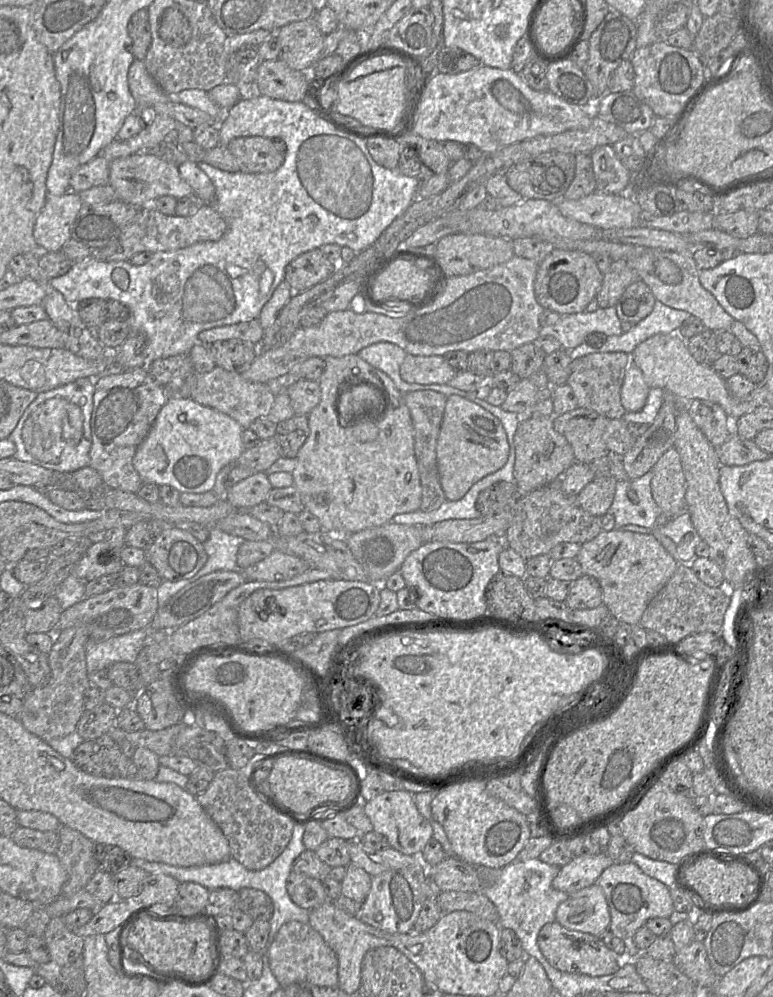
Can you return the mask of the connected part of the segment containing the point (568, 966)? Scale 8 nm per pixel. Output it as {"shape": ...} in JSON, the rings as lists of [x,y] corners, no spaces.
{"shape":[[[556,921],[547,923],[541,928],[537,944],[546,960],[562,972],[600,977],[615,973],[621,966],[622,959],[608,946],[600,943],[596,936],[569,930]]]}

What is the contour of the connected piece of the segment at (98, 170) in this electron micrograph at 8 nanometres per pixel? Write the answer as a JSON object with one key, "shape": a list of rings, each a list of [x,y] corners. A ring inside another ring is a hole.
{"shape":[[[97,156],[81,165],[70,178],[70,190],[79,193],[93,186],[108,183],[110,162],[103,156]]]}

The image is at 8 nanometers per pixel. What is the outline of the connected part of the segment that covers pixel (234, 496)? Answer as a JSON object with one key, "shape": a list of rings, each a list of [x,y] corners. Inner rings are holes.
{"shape":[[[257,472],[227,489],[225,499],[238,510],[249,510],[265,502],[272,485],[265,472]]]}

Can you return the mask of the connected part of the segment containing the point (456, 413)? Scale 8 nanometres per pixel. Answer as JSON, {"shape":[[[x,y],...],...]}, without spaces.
{"shape":[[[447,397],[436,444],[440,484],[447,500],[460,500],[472,485],[502,468],[508,456],[507,436],[495,416],[464,397]]]}

